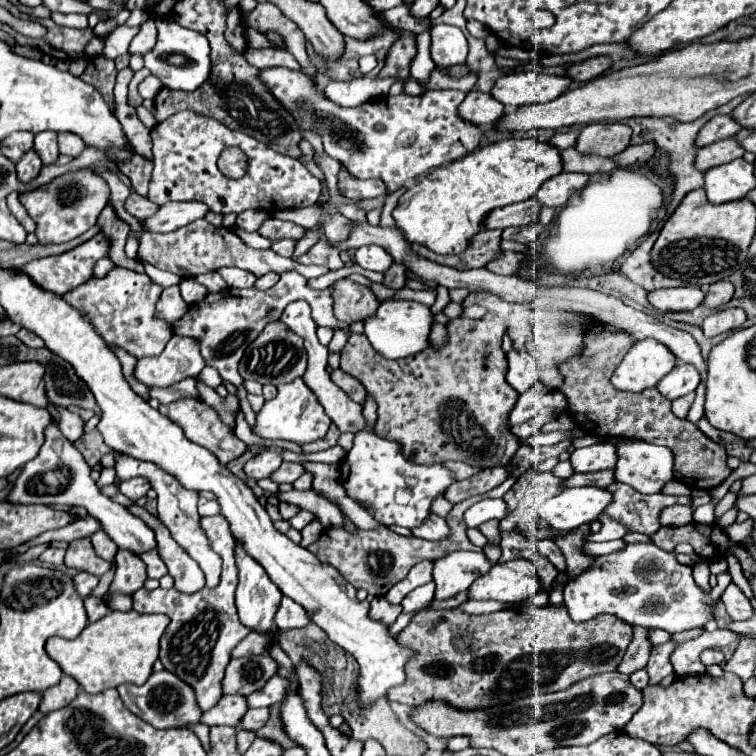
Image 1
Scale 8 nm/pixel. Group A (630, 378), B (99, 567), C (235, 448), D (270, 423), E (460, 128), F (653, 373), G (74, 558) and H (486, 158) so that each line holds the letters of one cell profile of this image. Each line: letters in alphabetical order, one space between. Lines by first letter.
A F
B G
C
D
E
H

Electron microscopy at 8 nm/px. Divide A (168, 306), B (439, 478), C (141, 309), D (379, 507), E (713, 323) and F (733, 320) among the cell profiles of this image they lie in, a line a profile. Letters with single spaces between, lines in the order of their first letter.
A
B D
C
E F

